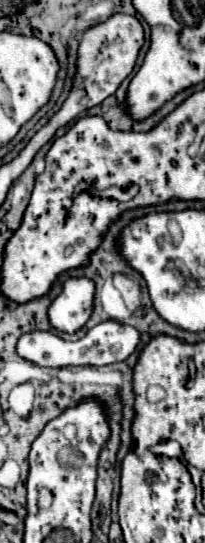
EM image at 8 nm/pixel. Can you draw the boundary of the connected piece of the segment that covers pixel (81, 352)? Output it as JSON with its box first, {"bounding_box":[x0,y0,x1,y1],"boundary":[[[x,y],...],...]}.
{"bounding_box":[16,320,140,367],"boundary":[[[113,320],[102,322],[92,327],[78,341],[64,341],[62,337],[50,331],[30,331],[18,339],[16,351],[22,359],[32,361],[40,367],[72,367],[72,365],[110,365],[116,361],[124,361],[138,345],[140,333],[133,327]]]}

